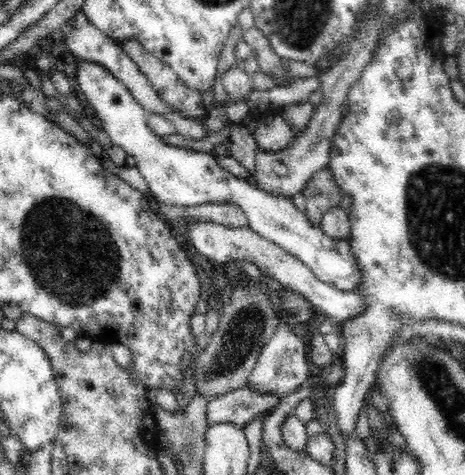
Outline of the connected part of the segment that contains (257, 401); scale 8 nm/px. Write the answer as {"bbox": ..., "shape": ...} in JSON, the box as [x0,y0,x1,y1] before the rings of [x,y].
{"bbox":[206,386,280,430],"shape":[[[246,386],[207,402],[206,419],[208,425],[231,422],[235,428],[244,430],[250,422],[263,421],[272,414],[278,403],[280,399],[277,397],[254,393]]]}

